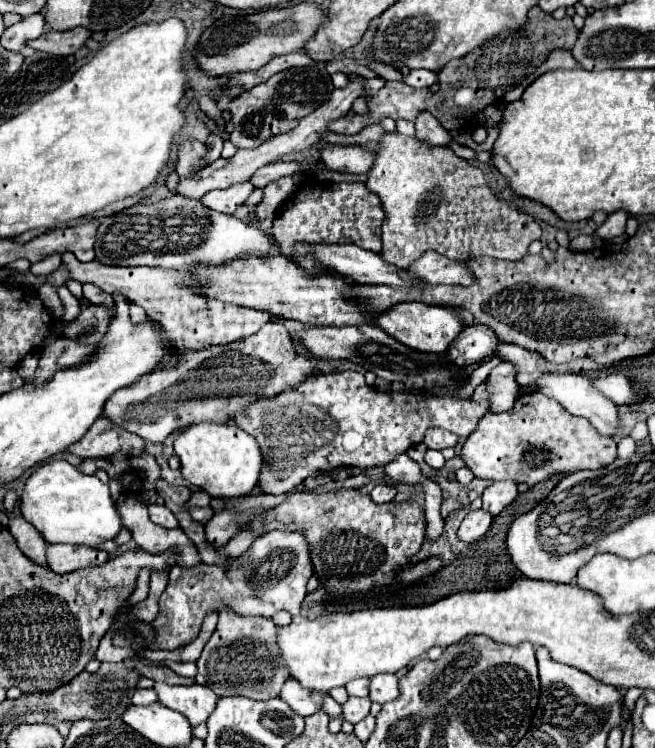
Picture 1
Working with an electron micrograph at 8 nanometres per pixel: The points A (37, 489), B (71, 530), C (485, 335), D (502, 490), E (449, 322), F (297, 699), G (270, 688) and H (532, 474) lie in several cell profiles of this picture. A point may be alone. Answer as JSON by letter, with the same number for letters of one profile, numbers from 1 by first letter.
{"A":1,"B":1,"C":2,"D":3,"E":4,"F":5,"G":6,"H":7}

